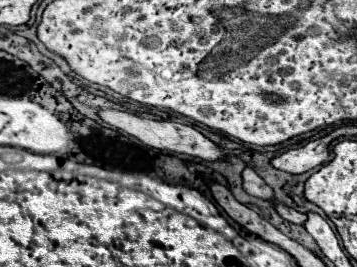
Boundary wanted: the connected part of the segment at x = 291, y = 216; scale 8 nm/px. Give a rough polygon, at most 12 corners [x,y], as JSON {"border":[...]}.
{"border":[[277,204],[279,212],[291,224],[307,222],[305,214],[295,212],[291,208]]}

